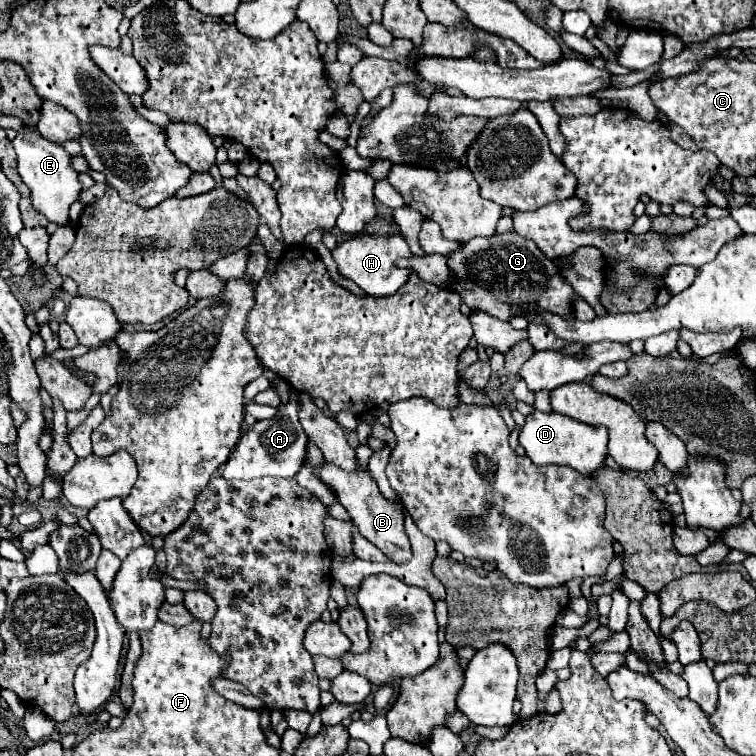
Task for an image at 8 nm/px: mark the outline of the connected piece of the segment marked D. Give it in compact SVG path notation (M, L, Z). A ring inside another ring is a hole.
M533 409L533 413L525 417L525 425L521 427L519 443L525 449L525 455L531 461L535 461L537 465L551 465L551 463L567 465L567 467L573 467L575 471L587 475L603 465L603 459L607 455L607 429L589 427L589 425L583 425L565 415L543 413L543 411Z

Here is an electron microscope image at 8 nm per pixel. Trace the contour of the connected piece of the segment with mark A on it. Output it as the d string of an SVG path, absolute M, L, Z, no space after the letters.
M291 391L289 403L285 405L285 409L277 411L275 417L257 421L247 433L241 435L239 443L231 451L231 457L219 469L219 475L223 479L257 479L265 475L287 479L297 475L307 455L307 435L299 425L299 417L297 417L299 405L295 405L295 393L297 391Z

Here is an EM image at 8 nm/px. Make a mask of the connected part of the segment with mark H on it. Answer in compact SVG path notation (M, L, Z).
M355 237L351 241L339 243L331 253L339 273L345 279L351 279L353 283L357 283L371 297L383 297L383 295L395 293L399 287L405 285L405 281L411 275L407 273L407 269L395 267L397 259L411 257L409 245L403 237Z

